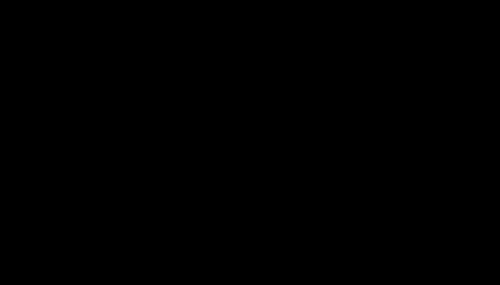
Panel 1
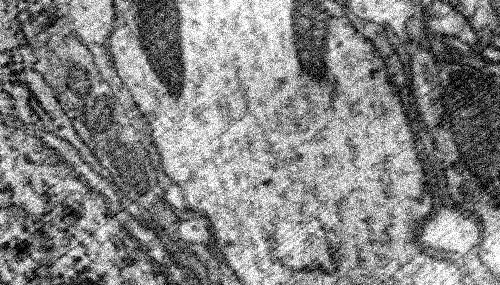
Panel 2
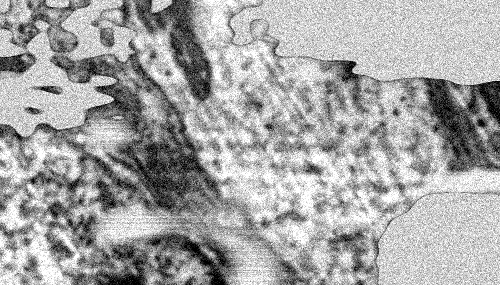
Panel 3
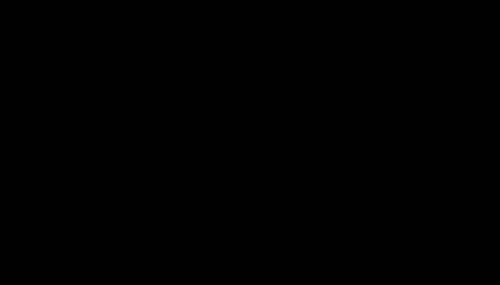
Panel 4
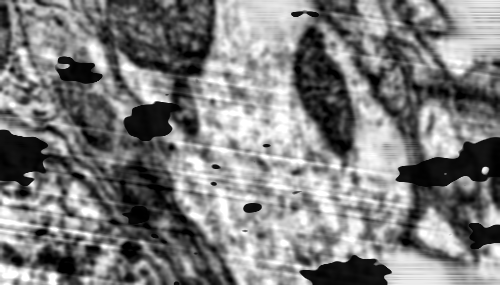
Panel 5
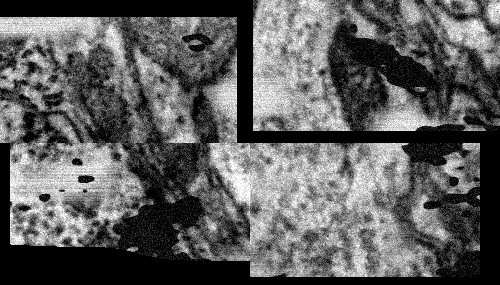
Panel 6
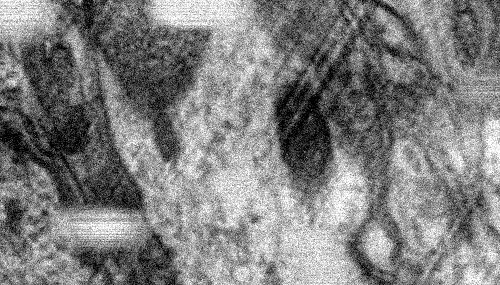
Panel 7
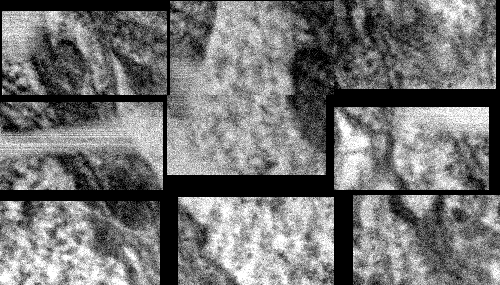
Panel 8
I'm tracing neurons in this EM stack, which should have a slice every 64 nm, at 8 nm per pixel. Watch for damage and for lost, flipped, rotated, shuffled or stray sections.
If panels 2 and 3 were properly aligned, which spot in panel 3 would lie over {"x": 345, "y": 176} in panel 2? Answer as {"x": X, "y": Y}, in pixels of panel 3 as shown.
{"x": 376, "y": 145}

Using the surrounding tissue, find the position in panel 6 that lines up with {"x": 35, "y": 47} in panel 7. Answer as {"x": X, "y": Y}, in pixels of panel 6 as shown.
{"x": 74, "y": 50}

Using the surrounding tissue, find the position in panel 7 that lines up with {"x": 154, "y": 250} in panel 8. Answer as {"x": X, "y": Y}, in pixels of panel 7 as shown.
{"x": 133, "y": 265}

